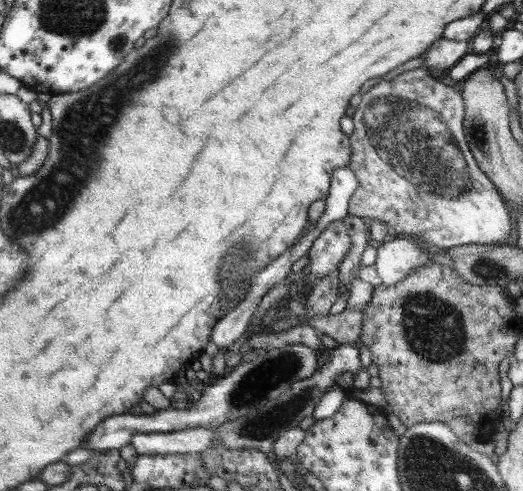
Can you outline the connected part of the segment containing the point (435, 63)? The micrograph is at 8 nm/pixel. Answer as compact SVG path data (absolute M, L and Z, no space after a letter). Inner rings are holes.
M440 38L433 43L433 46L429 47L429 50L425 51L425 54L422 53L419 57L424 57L422 66L426 68L427 73L431 74L432 69L443 71L454 64L458 64L466 55L466 51L468 51L467 41L452 41Z

